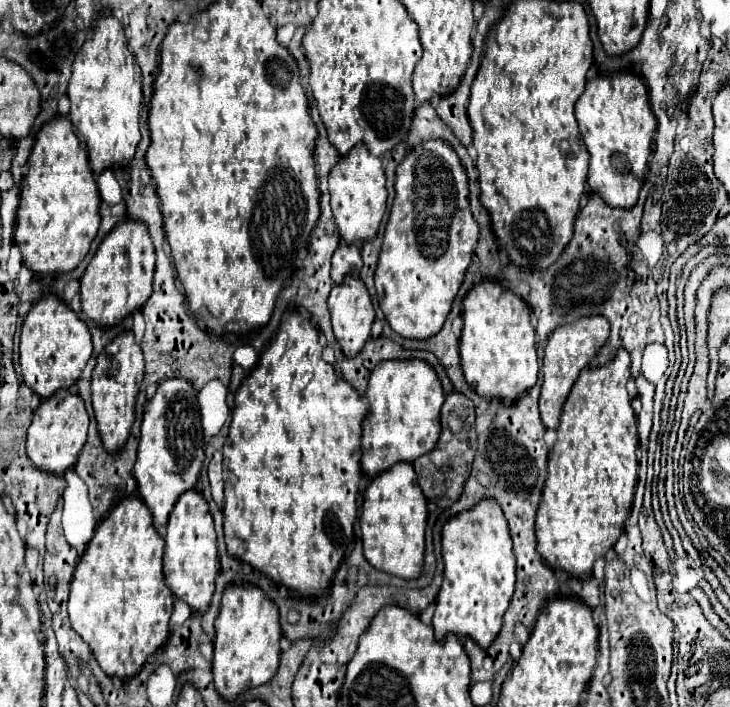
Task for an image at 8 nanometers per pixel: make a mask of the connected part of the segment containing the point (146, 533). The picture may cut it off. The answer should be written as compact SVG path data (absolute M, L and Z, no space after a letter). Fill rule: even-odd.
M135 497L121 499L99 523L71 581L71 627L91 647L109 677L135 677L147 657L169 639L173 595L163 573L163 537L151 523L151 513Z

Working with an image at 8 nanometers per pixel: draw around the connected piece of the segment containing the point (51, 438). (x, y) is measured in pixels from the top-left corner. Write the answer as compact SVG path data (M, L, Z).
M59 391L53 399L43 399L39 409L33 413L33 423L27 431L25 447L31 465L45 473L63 475L63 471L75 465L77 455L85 445L87 425L89 425L89 415L79 395L71 395L69 391Z

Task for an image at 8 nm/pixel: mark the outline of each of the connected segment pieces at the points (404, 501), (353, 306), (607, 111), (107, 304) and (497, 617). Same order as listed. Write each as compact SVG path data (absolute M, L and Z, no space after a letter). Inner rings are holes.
M395 463L395 467L379 473L363 495L361 533L365 559L379 571L403 579L417 579L423 571L425 555L425 527L427 527L427 499L419 491L417 475L409 463Z
M347 277L341 285L335 285L329 295L329 311L331 311L331 319L333 319L333 333L341 345L341 351L347 357L355 357L363 349L365 341L369 339L371 325L375 321L375 309L373 309L371 295L369 295L365 283L361 279Z
M615 73L615 75L603 75L587 83L585 93L575 105L575 117L579 123L579 131L583 137L583 143L589 151L589 185L593 193L601 195L603 201L611 207L631 209L637 203L639 191L645 183L645 171L647 171L647 157L651 153L651 139L657 127L657 119L649 105L649 95L645 83L629 73Z
M123 221L99 245L81 277L81 303L85 315L99 327L113 327L139 311L153 293L155 251L147 227L139 221Z
M481 501L477 507L459 513L443 527L443 585L435 601L433 629L441 641L447 633L465 635L481 649L487 649L503 627L503 615L515 589L515 557L507 521L501 507L493 501Z

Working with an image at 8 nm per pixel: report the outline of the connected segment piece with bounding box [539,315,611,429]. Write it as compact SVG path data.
M599 315L583 317L577 323L569 323L559 327L553 335L549 335L545 357L543 357L543 387L541 387L541 399L539 399L539 409L541 409L541 419L547 429L557 429L559 425L559 415L563 409L563 403L577 381L581 369L585 369L591 359L597 355L601 345L609 337L609 321Z

